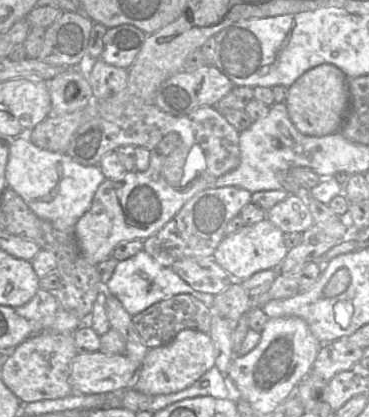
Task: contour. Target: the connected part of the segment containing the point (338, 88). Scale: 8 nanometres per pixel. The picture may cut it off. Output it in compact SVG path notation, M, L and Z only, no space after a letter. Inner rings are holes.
M321 64L306 71L288 87L284 103L290 120L300 133L312 137L336 133L343 125L349 107L348 78L336 66Z

